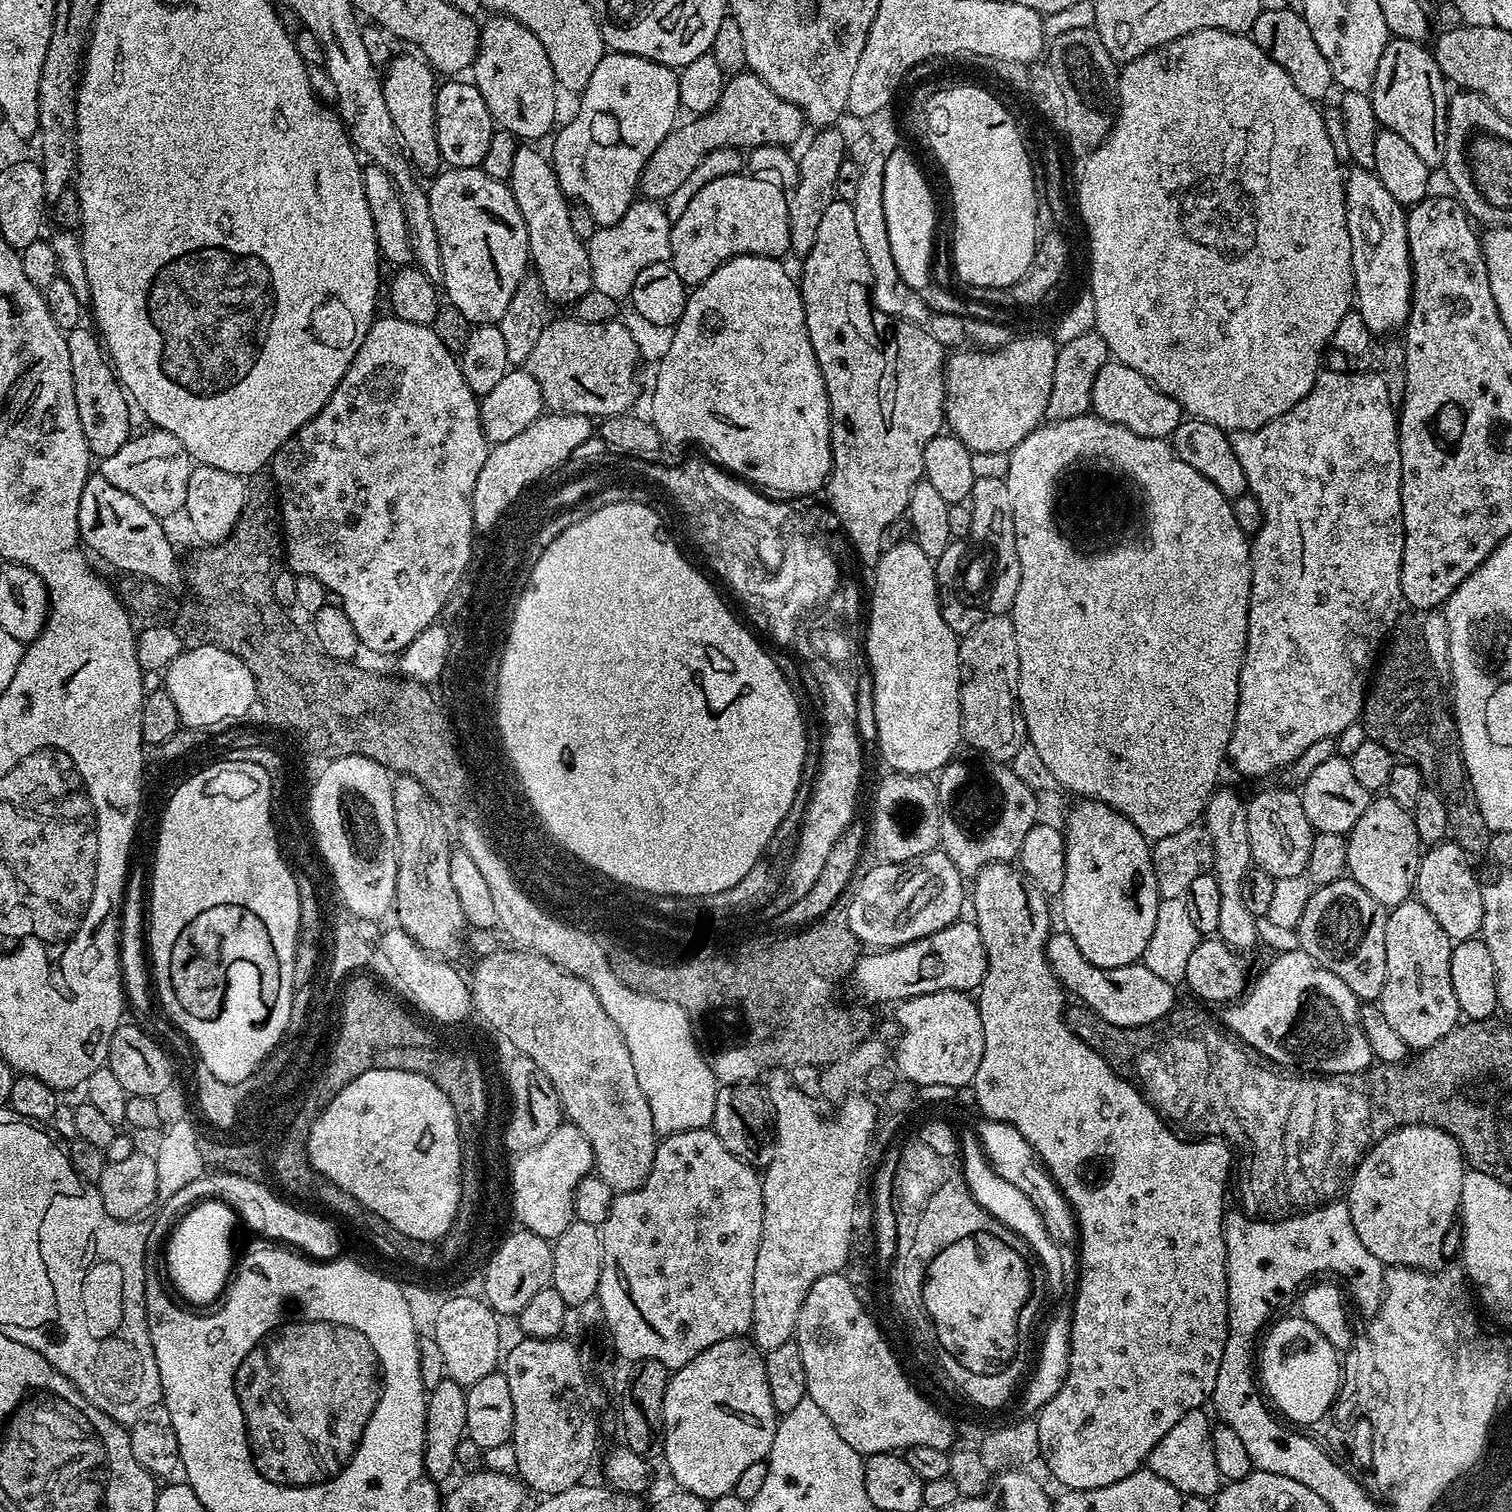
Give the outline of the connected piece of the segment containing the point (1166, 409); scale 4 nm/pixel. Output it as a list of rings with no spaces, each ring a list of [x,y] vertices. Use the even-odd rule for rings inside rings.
[[[1113,360],[1099,370],[1092,387],[1091,402],[1095,415],[1112,424],[1122,424],[1139,437],[1169,439],[1184,416],[1180,404],[1157,390],[1138,370]]]

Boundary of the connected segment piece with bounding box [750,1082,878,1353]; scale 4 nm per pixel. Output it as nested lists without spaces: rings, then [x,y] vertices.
[[[779,1082],[770,1089],[771,1095],[775,1097],[772,1100],[772,1110],[779,1113],[780,1118],[780,1137],[774,1144],[774,1158],[768,1163],[768,1167],[763,1169],[762,1183],[764,1186],[764,1221],[762,1222],[762,1238],[758,1246],[758,1262],[754,1262],[754,1278],[752,1285],[754,1286],[754,1310],[752,1311],[752,1326],[750,1329],[750,1339],[761,1353],[774,1350],[774,1346],[782,1346],[782,1342],[793,1339],[796,1323],[798,1322],[798,1310],[802,1310],[802,1302],[806,1298],[806,1294],[810,1290],[810,1286],[814,1286],[814,1282],[818,1282],[818,1278],[822,1278],[831,1272],[840,1272],[847,1265],[850,1259],[848,1251],[852,1248],[852,1215],[856,1212],[856,1199],[860,1196],[860,1179],[863,1178],[864,1159],[868,1156],[868,1143],[872,1140],[872,1131],[876,1128],[876,1112],[878,1116],[878,1108],[871,1104],[864,1096],[843,1097],[841,1107],[836,1112],[836,1117],[821,1118],[815,1113],[813,1101],[811,1099],[804,1100],[804,1096],[800,1092],[796,1092],[795,1087],[784,1088]]]

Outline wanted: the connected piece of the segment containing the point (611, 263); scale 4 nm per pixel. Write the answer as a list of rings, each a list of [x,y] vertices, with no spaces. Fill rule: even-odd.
[[[643,198],[633,201],[618,222],[605,228],[597,227],[586,244],[591,287],[614,300],[627,299],[642,270],[650,265],[667,263],[671,259],[670,228],[667,209],[659,201]]]

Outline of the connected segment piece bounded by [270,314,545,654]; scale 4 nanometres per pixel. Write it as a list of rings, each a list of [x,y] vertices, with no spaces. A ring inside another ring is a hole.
[[[385,314],[381,320],[376,320],[367,325],[366,331],[363,333],[362,339],[358,343],[358,354],[354,354],[354,362],[350,362],[350,366],[346,370],[346,374],[342,374],[342,382],[338,382],[338,386],[334,390],[334,394],[330,394],[330,398],[326,402],[326,406],[322,406],[322,410],[318,410],[318,414],[314,418],[310,418],[310,422],[306,422],[306,426],[302,426],[288,441],[279,448],[270,461],[270,476],[274,481],[274,487],[278,493],[278,511],[282,521],[282,544],[286,549],[286,564],[291,571],[297,576],[313,576],[318,578],[318,582],[322,582],[322,586],[327,588],[329,593],[338,601],[341,608],[344,609],[346,618],[350,618],[350,622],[354,625],[354,634],[358,634],[361,645],[365,649],[369,648],[372,652],[393,652],[399,654],[404,649],[411,646],[414,638],[418,638],[418,634],[422,634],[422,630],[433,627],[437,623],[436,615],[440,616],[444,611],[444,605],[451,594],[461,587],[460,579],[464,576],[464,571],[468,568],[468,563],[472,560],[472,538],[474,539],[474,511],[472,506],[472,495],[476,489],[478,482],[478,473],[470,472],[470,456],[488,456],[490,445],[501,444],[502,442],[510,442],[510,438],[522,434],[522,430],[526,430],[526,426],[530,426],[530,422],[534,422],[545,411],[544,399],[542,398],[542,390],[538,386],[538,382],[533,378],[527,370],[510,370],[502,378],[502,382],[494,385],[494,390],[490,390],[490,394],[478,397],[470,390],[470,386],[466,386],[466,378],[460,369],[459,359],[447,348],[449,346],[446,340],[439,337],[435,333],[432,326],[426,324],[415,324],[414,322],[406,322],[399,320],[397,316]]]

